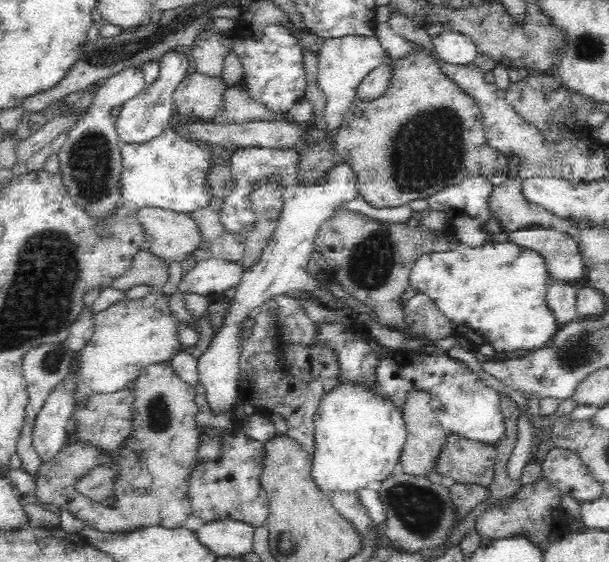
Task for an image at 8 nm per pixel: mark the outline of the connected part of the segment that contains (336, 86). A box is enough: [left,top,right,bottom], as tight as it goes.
[316,34,388,130]

